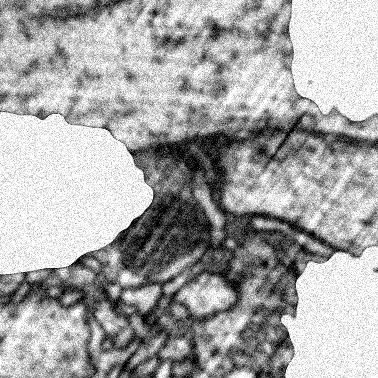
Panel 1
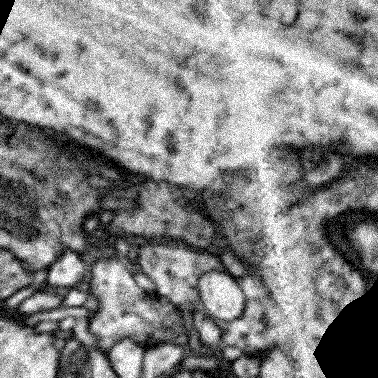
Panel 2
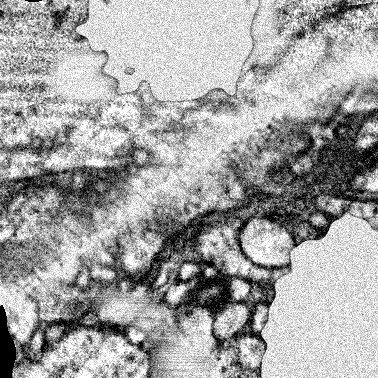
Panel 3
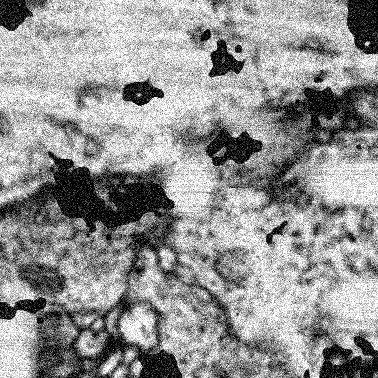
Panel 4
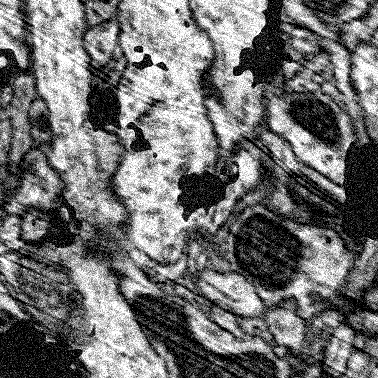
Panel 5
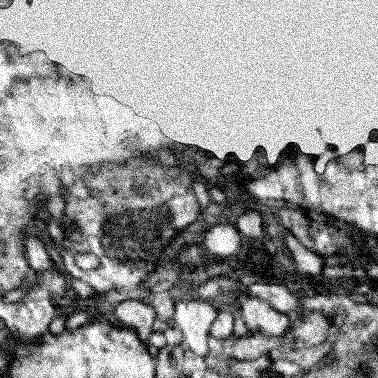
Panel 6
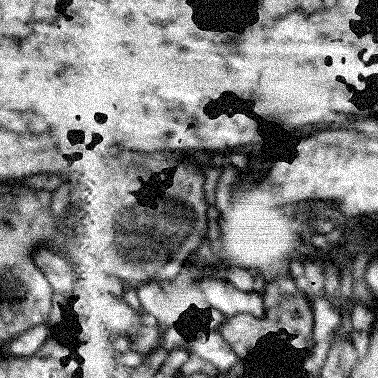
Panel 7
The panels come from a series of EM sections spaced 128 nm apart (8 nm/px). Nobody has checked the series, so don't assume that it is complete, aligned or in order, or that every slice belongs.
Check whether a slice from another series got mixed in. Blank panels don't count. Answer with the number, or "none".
5

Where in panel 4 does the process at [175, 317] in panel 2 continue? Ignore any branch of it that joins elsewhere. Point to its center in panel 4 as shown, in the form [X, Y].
[194, 335]

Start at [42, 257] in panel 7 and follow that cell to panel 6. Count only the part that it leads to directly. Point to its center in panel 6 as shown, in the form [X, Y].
[38, 258]

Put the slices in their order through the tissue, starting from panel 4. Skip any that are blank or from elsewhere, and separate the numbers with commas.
4, 2, 3, 6, 7, 1

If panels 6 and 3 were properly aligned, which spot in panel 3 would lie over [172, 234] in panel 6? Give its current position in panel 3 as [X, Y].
[216, 227]

